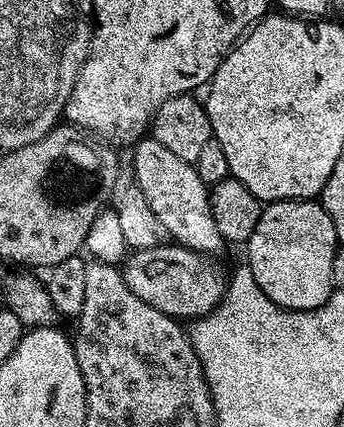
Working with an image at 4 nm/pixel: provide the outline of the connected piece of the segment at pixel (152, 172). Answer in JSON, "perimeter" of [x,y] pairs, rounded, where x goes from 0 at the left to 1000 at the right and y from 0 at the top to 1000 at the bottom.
{"perimeter":[[[445,321],[398,328],[387,337],[384,361],[384,407],[401,417],[392,419],[395,436],[419,452],[419,461],[430,461],[430,480],[442,480],[442,499],[465,508],[485,553],[515,576],[573,593],[634,588],[651,578],[640,536],[628,536],[628,508],[616,508],[605,433],[587,422],[581,405],[570,405],[564,384],[512,368],[500,349],[465,340]]]}

